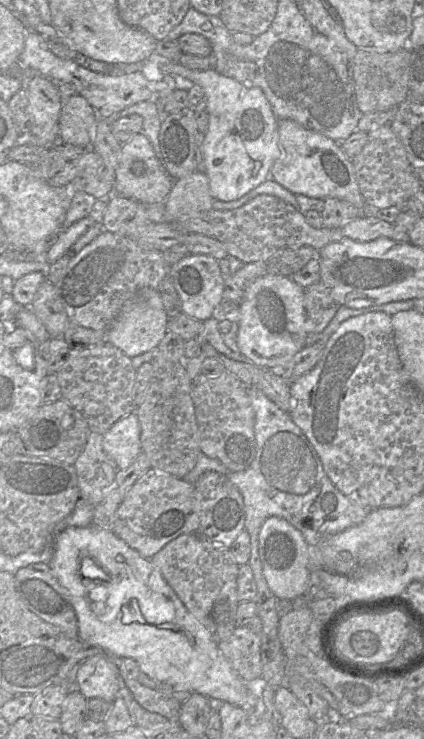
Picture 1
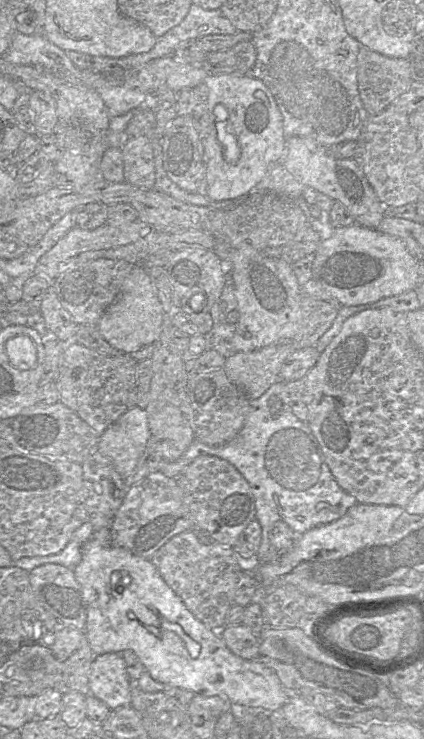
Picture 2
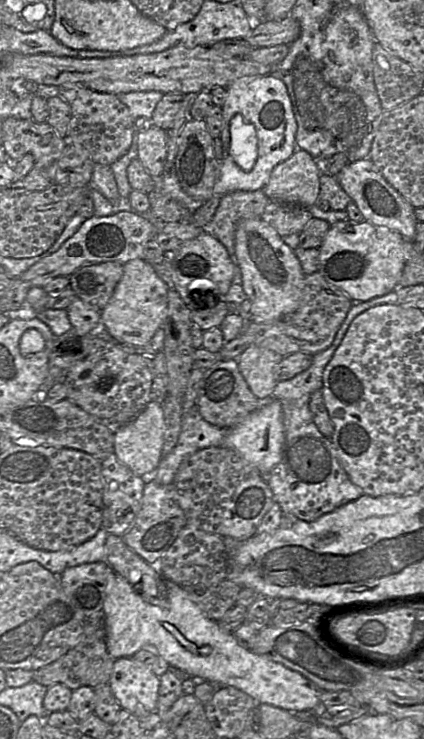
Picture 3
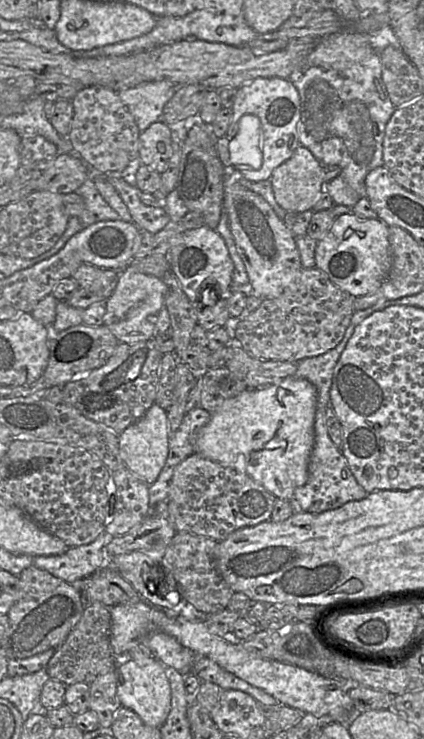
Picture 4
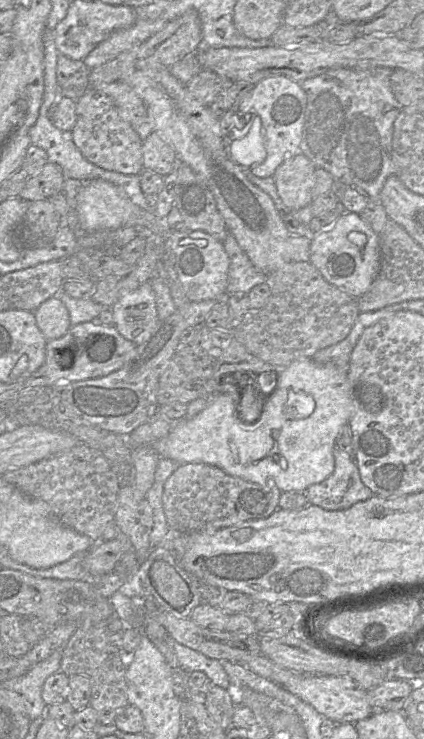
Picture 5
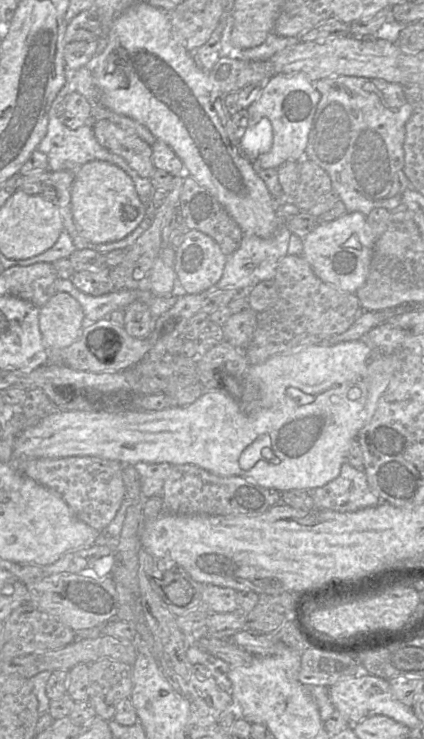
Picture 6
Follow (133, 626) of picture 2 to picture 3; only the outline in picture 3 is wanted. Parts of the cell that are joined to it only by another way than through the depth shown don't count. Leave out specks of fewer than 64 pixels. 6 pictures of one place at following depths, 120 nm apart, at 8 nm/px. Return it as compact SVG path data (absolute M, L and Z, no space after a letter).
M115 572L114 583L103 605L107 650L114 659L131 658L136 652L146 650L163 658L170 669L187 673L195 681L234 687L251 696L258 704L269 704L289 712L314 712L325 708L321 704L323 690L314 683L299 672L242 647L231 632L225 631L218 622L209 619L190 600L185 590L168 580L165 580L165 584L167 587L165 598L149 597L146 600L146 596L138 588L139 582L134 587L127 579Z

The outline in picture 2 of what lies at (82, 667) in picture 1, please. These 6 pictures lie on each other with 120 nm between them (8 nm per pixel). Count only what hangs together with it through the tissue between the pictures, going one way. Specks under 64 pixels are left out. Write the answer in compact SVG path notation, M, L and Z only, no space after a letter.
M104 653L94 657L89 673L89 693L102 700L111 710L131 704L131 678L121 654Z

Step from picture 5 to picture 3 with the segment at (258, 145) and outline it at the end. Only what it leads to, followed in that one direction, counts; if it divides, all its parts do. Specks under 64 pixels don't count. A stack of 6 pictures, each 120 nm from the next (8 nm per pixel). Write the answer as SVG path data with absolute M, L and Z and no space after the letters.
M236 114L227 124L230 133L228 155L244 171L250 171L257 160L257 137L252 124Z

